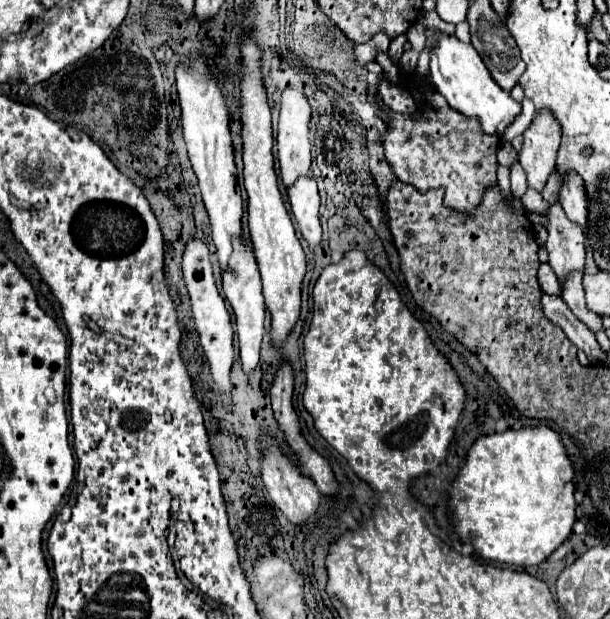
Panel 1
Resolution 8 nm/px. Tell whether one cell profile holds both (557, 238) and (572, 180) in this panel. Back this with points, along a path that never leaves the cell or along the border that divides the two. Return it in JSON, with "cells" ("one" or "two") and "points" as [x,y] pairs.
{"cells":"two","points":[[559,202],[564,212],[566,212],[566,216],[586,233]]}

